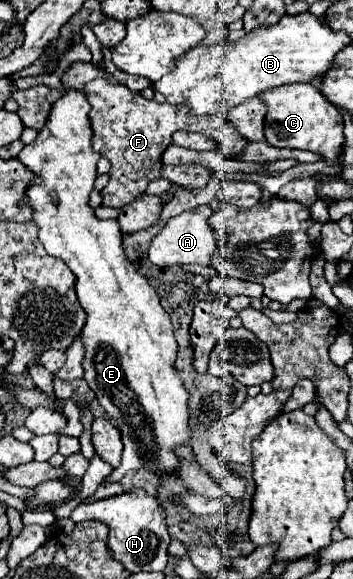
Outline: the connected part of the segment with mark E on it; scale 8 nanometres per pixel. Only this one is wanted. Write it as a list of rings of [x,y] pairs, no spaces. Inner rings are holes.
[[[69,91],[61,99],[53,103],[49,119],[45,127],[39,131],[35,143],[27,145],[19,153],[19,161],[35,173],[33,185],[27,189],[27,197],[33,205],[33,223],[39,227],[39,239],[47,253],[63,259],[67,267],[75,273],[77,283],[77,299],[87,313],[85,327],[81,331],[85,343],[85,381],[95,391],[97,401],[113,417],[115,425],[123,437],[123,459],[117,469],[107,477],[107,481],[119,481],[123,473],[131,469],[149,469],[159,475],[159,501],[171,501],[171,495],[181,495],[187,489],[175,475],[175,453],[173,447],[183,445],[191,439],[191,431],[187,427],[187,389],[179,379],[173,361],[177,355],[177,343],[173,337],[173,325],[169,315],[159,303],[159,297],[153,287],[149,287],[147,279],[127,263],[121,245],[121,229],[117,221],[99,221],[93,215],[93,209],[87,205],[89,193],[93,191],[93,183],[97,177],[97,161],[101,155],[91,151],[91,123],[89,123],[89,103],[81,91]],[[51,191],[57,193],[59,203],[53,205]]]

